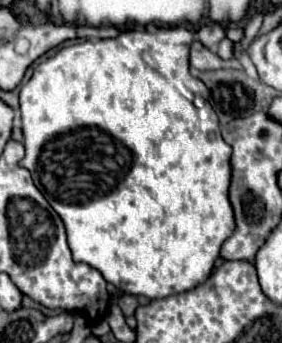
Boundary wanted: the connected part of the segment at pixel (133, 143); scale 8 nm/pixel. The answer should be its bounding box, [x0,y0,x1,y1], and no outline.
[19,24,235,299]

